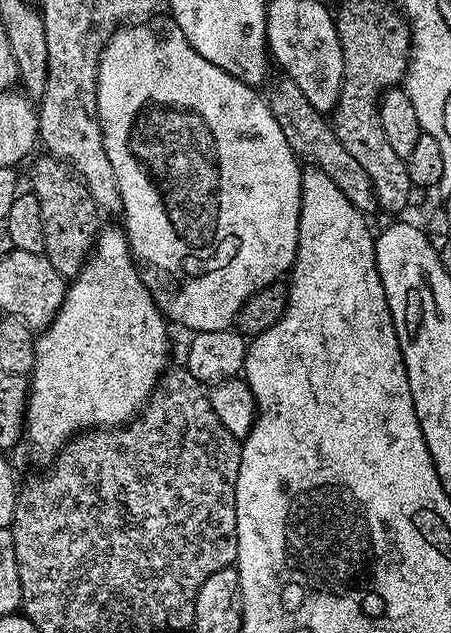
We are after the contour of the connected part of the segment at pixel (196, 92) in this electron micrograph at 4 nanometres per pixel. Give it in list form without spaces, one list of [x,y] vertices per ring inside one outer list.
[[[153,16],[141,21],[139,24],[133,25],[136,26],[133,30],[117,29],[116,33],[104,45],[103,52],[100,53],[98,76],[96,77],[96,95],[98,96],[98,117],[102,128],[102,140],[106,148],[106,156],[110,156],[110,165],[114,168],[114,176],[118,176],[118,192],[122,196],[122,215],[124,214],[122,229],[128,235],[128,247],[132,249],[132,257],[137,263],[143,264],[145,262],[149,266],[148,274],[146,270],[148,289],[152,291],[152,297],[155,298],[160,311],[164,313],[165,319],[171,320],[173,323],[175,323],[174,321],[181,322],[188,329],[188,332],[218,332],[219,330],[229,329],[235,323],[236,313],[242,308],[242,304],[246,304],[246,300],[250,300],[250,296],[254,296],[265,286],[279,283],[281,281],[280,277],[283,274],[285,277],[291,271],[292,262],[296,258],[296,245],[298,244],[302,166],[296,157],[296,153],[290,148],[290,144],[286,144],[286,136],[282,136],[282,128],[278,128],[278,120],[274,120],[267,101],[261,95],[259,98],[256,95],[257,91],[253,87],[247,86],[245,82],[238,80],[233,74],[227,74],[222,68],[210,64],[210,60],[206,60],[206,56],[198,56],[198,52],[194,52],[194,48],[190,44],[190,40],[186,40],[186,36],[182,36],[182,28],[178,28],[178,24],[171,16],[160,17]]]

